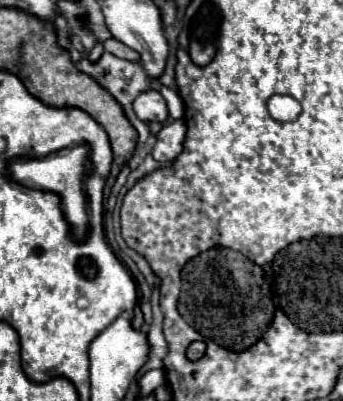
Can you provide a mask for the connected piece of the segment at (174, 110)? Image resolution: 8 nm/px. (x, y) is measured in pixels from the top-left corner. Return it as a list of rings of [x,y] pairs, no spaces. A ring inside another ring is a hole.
[[[157,85],[157,89],[161,91],[161,95],[163,95],[165,101],[167,101],[169,115],[171,115],[173,119],[181,119],[181,117],[183,117],[183,101],[181,101],[179,93],[173,91],[173,89],[169,89],[169,87],[165,87],[165,85]]]

